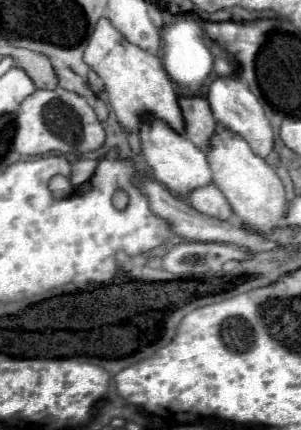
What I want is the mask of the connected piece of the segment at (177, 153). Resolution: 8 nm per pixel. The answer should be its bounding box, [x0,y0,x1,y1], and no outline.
[139,120,213,198]

